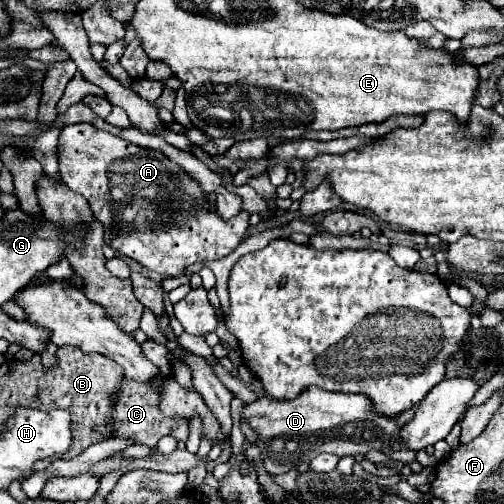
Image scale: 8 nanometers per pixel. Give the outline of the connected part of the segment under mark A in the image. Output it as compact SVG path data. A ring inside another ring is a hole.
M75 123L63 127L59 135L57 155L61 181L71 191L81 193L89 201L93 215L105 227L109 227L109 219L121 219L121 223L131 223L131 227L137 227L137 235L123 235L123 239L113 239L113 243L109 245L123 255L139 261L149 271L161 273L163 277L177 277L197 261L215 261L229 255L237 249L245 229L249 227L249 213L241 213L233 221L223 221L217 213L209 211L205 199L207 193L203 193L201 187L193 179L189 179L185 171L181 171L181 167L169 163L169 159L165 159L165 155L161 155L159 151L137 147L113 133L97 129L91 123Z

